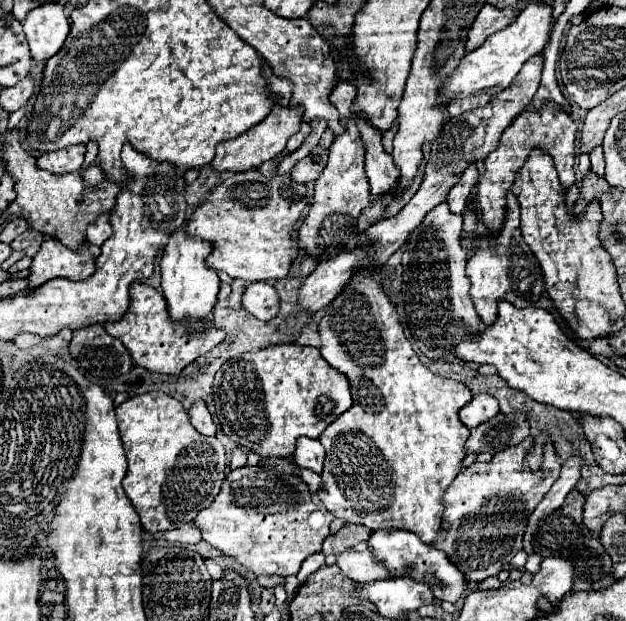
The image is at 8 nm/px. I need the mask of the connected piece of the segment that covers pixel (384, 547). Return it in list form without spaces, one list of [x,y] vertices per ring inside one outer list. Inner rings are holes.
[[[380,529],[380,531],[374,531],[370,535],[368,545],[370,545],[372,553],[380,561],[384,561],[390,571],[394,571],[394,575],[410,575],[410,577],[414,575],[416,581],[426,581],[428,577],[434,577],[440,585],[432,585],[432,591],[442,601],[458,603],[468,591],[466,577],[448,561],[448,557],[442,551],[422,543],[416,533],[402,531],[402,529]],[[410,563],[412,563],[412,567],[410,567]]]

